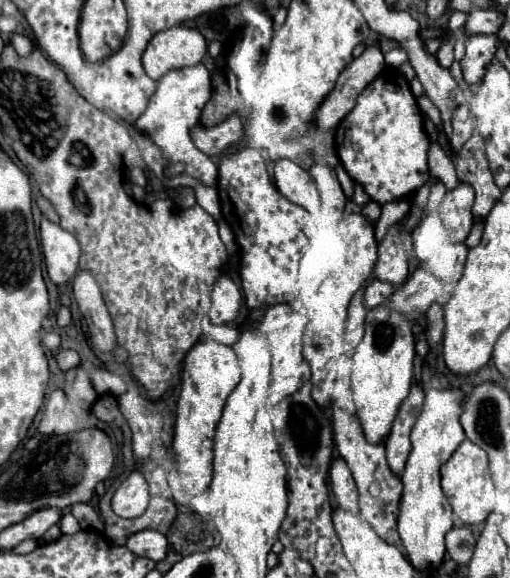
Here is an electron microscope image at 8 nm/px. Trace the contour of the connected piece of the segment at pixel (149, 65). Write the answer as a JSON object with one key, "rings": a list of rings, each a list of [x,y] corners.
{"rings":[[[182,25],[170,27],[150,39],[142,55],[142,65],[144,71],[156,81],[170,69],[182,69],[200,63],[206,51],[208,45],[200,31]]]}

